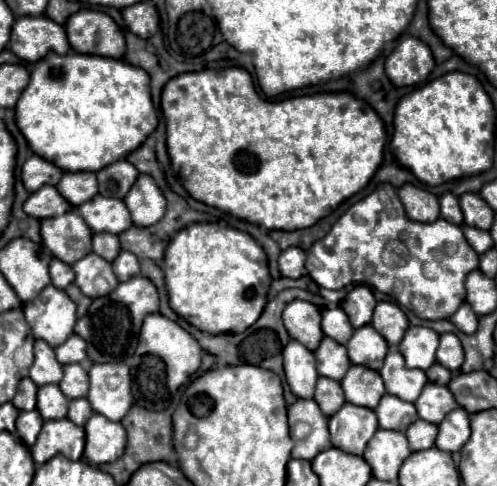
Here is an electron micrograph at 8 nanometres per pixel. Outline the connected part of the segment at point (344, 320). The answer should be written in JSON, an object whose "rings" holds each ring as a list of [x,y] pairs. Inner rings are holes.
{"rings":[[[328,308],[322,310],[322,330],[326,336],[334,338],[340,344],[346,344],[348,338],[352,336],[354,328],[348,322],[348,316],[344,314],[342,308]]]}

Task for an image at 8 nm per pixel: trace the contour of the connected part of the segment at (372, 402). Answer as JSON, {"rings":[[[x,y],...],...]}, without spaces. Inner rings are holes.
{"rings":[[[352,364],[340,384],[344,388],[346,400],[356,406],[376,408],[380,398],[386,394],[382,376],[368,366]]]}

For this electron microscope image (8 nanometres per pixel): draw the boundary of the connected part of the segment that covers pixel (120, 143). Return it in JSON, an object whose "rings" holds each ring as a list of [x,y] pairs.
{"rings":[[[68,52],[64,56],[48,54],[36,62],[32,70],[30,84],[22,92],[20,104],[16,104],[16,122],[20,116],[20,132],[26,136],[30,148],[42,158],[48,158],[48,162],[66,172],[98,172],[100,168],[126,158],[126,154],[136,150],[148,134],[154,132],[158,116],[150,98],[148,82],[148,74],[126,60],[76,52]]]}

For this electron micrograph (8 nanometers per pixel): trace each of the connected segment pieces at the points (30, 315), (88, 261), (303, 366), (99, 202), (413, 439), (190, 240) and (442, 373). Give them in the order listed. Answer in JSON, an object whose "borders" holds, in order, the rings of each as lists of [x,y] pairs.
{"borders":[[[[46,286],[32,302],[24,304],[24,314],[34,330],[34,338],[46,340],[52,348],[60,346],[76,326],[76,304],[56,286]]],[[[94,252],[74,262],[72,270],[76,274],[76,286],[80,286],[80,290],[88,298],[100,298],[104,294],[110,294],[118,286],[112,264]]],[[[290,340],[288,346],[284,348],[284,372],[286,382],[294,396],[298,398],[314,396],[314,386],[318,380],[314,352],[310,352],[306,346],[300,346],[300,342]]],[[[94,196],[92,200],[80,204],[76,212],[84,218],[84,222],[94,232],[110,232],[120,234],[132,226],[132,218],[128,214],[128,206],[124,206],[122,198]]],[[[416,420],[406,430],[406,436],[408,436],[408,442],[410,442],[410,450],[416,452],[416,450],[432,448],[434,440],[436,440],[436,434],[438,434],[438,426],[436,424],[430,424],[430,422],[424,422],[424,420]]],[[[198,222],[180,230],[166,248],[162,271],[172,310],[208,334],[240,334],[252,326],[272,282],[262,246],[223,222]]],[[[436,362],[436,364],[432,364],[432,366],[426,370],[426,376],[428,376],[430,382],[436,382],[436,384],[446,386],[446,384],[450,382],[450,378],[452,378],[452,372]]]]}

